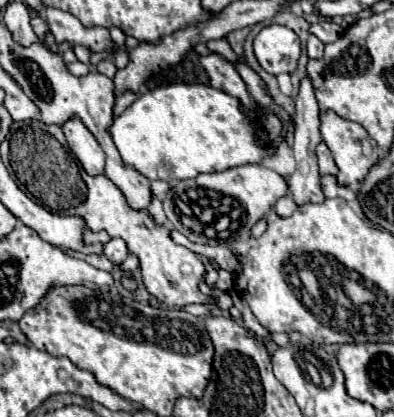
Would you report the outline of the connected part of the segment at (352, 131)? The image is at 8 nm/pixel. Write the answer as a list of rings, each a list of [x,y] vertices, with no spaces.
[[[324,113],[320,121],[324,143],[332,151],[332,157],[338,167],[338,185],[352,187],[360,183],[368,175],[370,167],[378,161],[378,157],[366,157],[362,151],[360,141],[370,141],[366,129],[354,121],[344,121],[336,117],[336,113]]]

